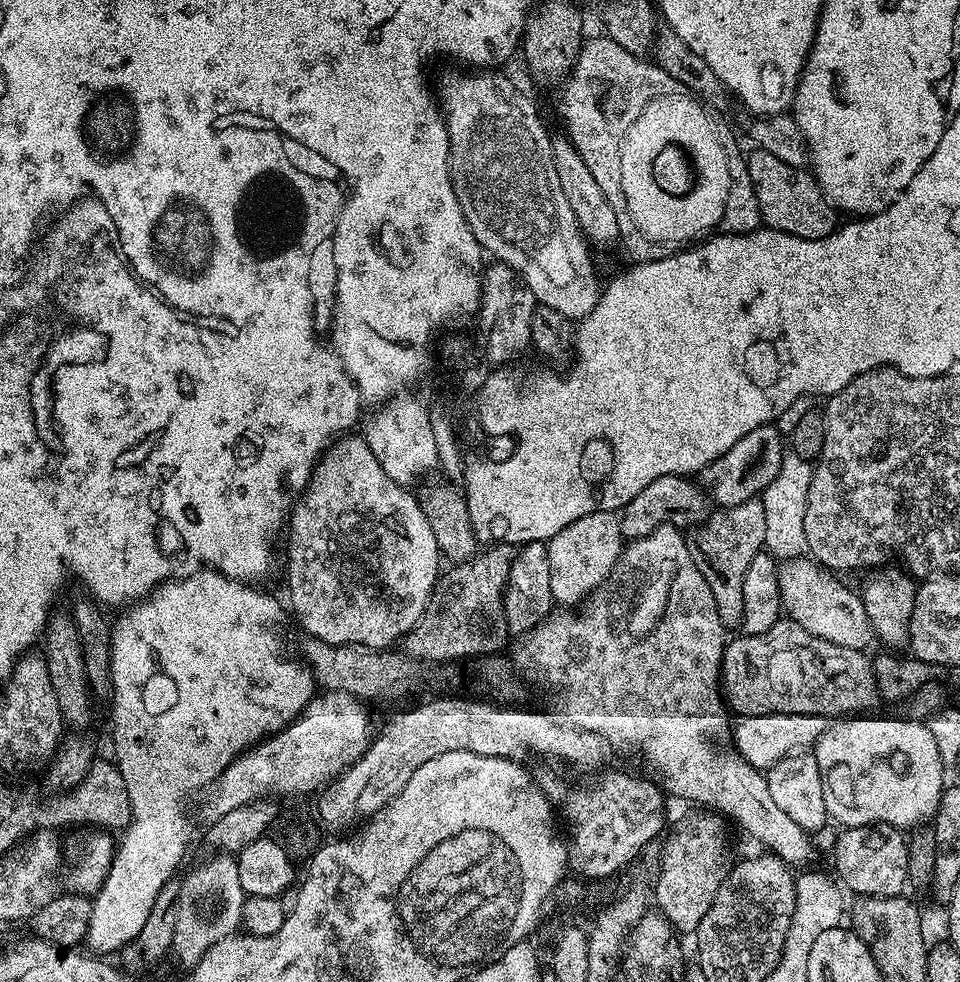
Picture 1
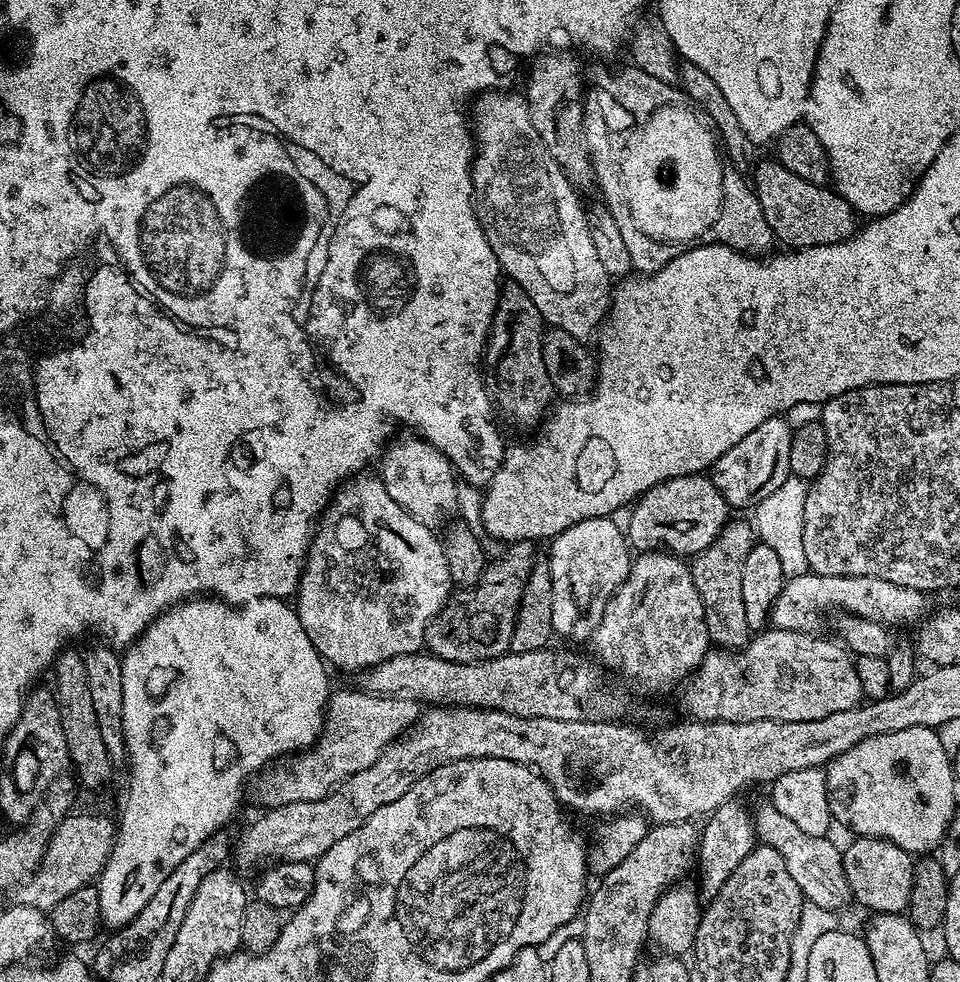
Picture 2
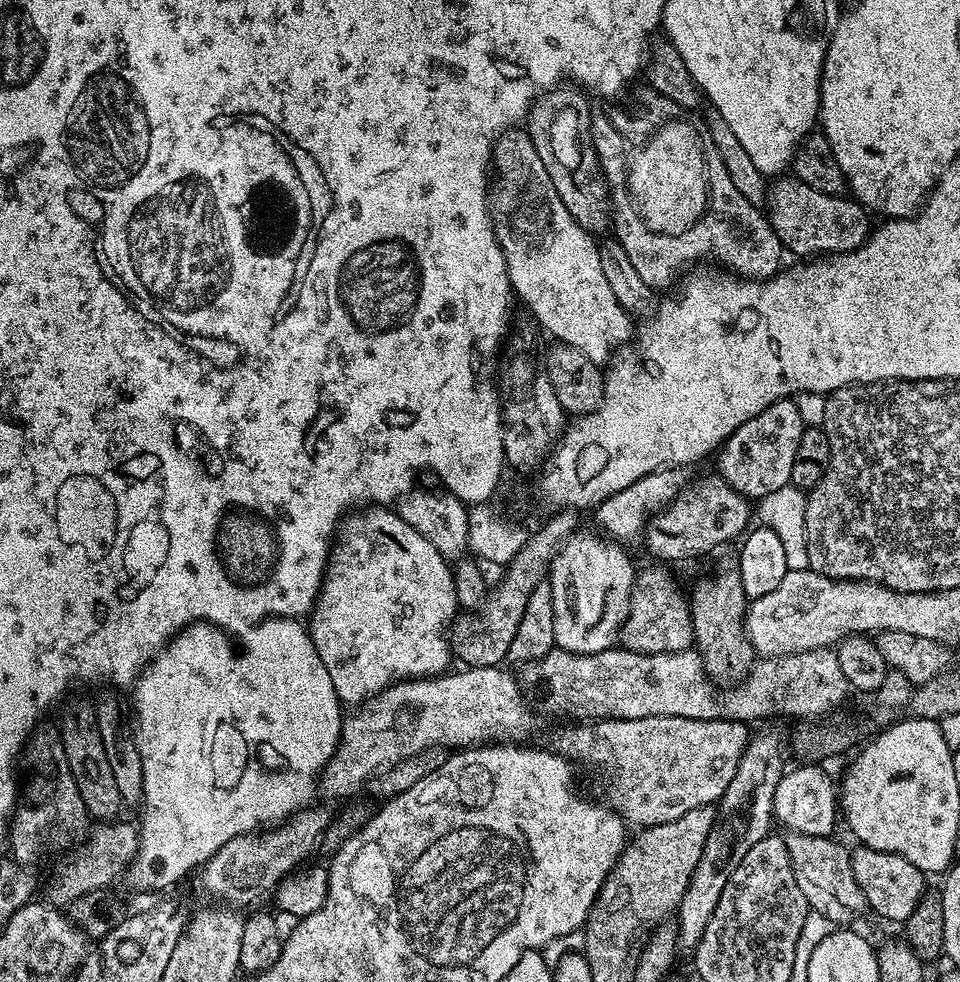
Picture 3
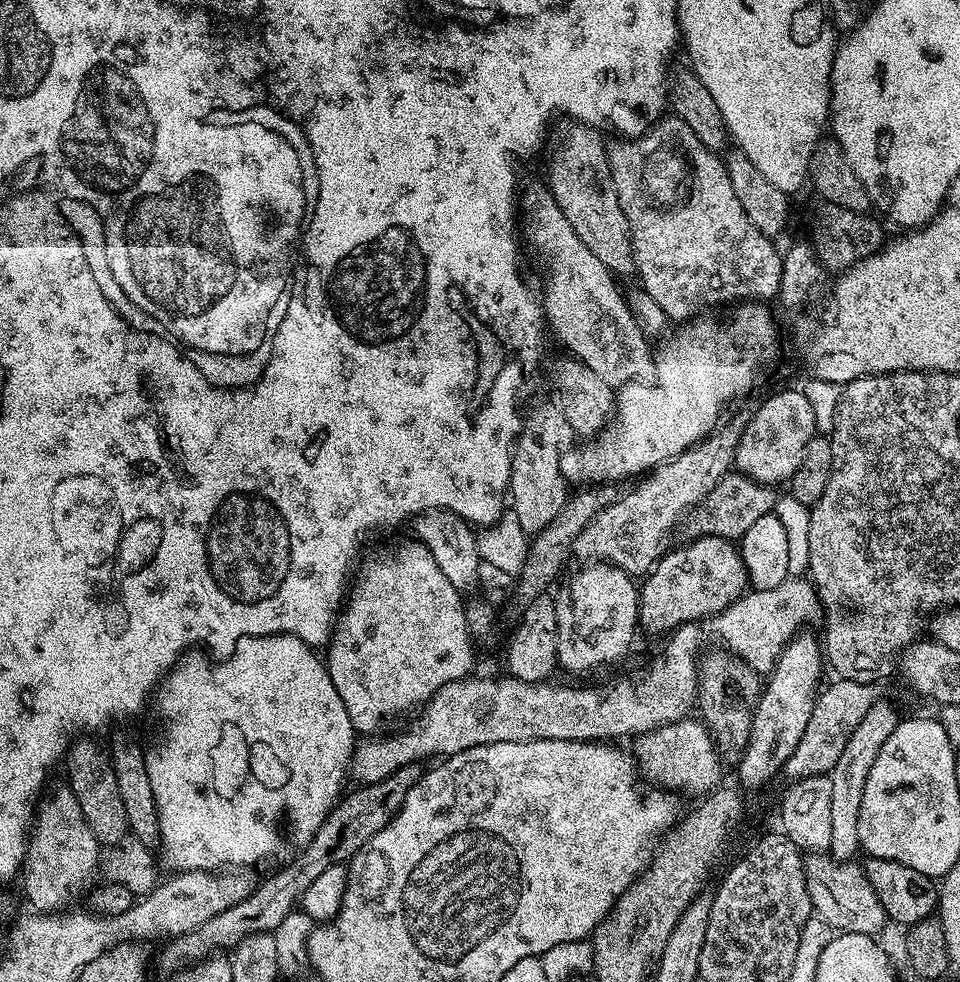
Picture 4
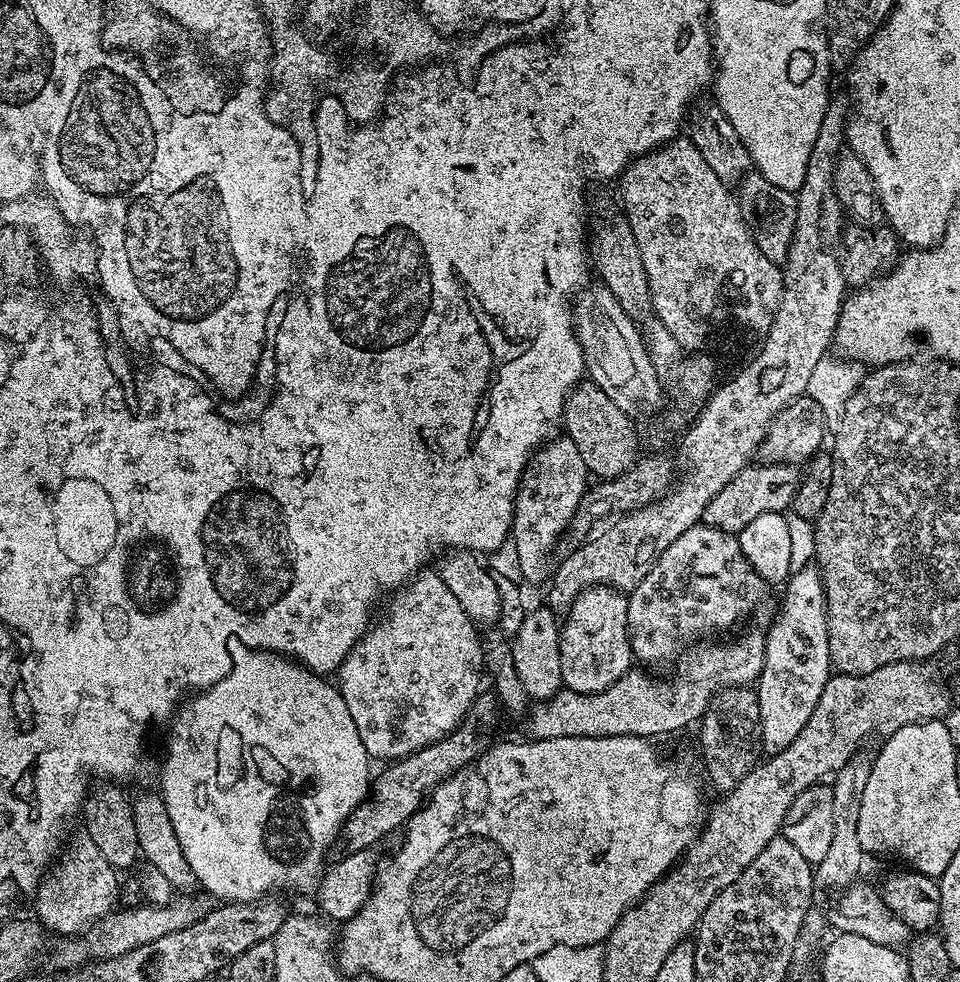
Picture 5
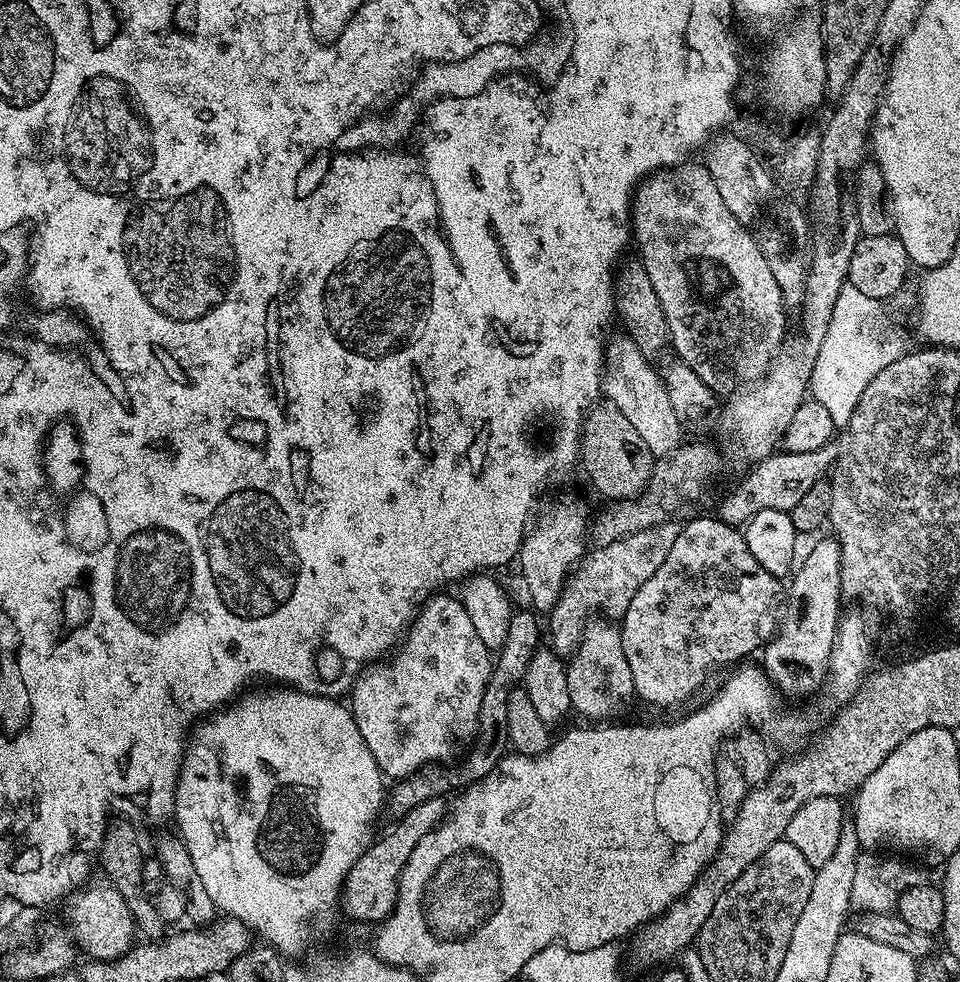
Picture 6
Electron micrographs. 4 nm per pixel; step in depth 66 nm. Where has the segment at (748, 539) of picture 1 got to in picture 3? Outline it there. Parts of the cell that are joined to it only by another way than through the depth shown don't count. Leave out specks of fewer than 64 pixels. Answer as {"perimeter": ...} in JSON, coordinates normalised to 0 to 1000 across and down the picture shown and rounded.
{"perimeter":[[[766,565],[752,567],[746,578],[746,587],[738,587],[728,593],[721,607],[719,605],[719,618],[723,656],[733,669],[733,680],[738,684],[739,692],[750,703],[774,697],[783,682],[785,661],[775,643],[777,608]]]}

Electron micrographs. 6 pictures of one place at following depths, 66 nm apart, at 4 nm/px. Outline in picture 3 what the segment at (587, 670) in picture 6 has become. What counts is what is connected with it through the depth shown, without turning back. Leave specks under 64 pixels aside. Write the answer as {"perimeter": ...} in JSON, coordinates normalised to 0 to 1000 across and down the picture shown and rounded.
{"perimeter":[[[601,540],[584,554],[570,590],[575,596],[579,659],[598,666],[623,666],[643,655],[665,586],[643,551],[618,542]]]}

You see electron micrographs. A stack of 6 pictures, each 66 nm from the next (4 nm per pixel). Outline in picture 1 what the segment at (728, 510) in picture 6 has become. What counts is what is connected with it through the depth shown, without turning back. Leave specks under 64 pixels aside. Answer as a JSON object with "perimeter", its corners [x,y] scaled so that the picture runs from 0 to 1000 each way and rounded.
{"perimeter":[[[691,485],[681,487],[669,503],[656,507],[656,511],[645,518],[644,529],[646,532],[646,544],[651,551],[664,550],[670,546],[675,546],[683,538],[692,535],[699,535],[701,538],[709,540],[724,539],[732,535],[740,521],[740,510],[733,504],[732,497],[728,492],[722,491],[717,485]]]}

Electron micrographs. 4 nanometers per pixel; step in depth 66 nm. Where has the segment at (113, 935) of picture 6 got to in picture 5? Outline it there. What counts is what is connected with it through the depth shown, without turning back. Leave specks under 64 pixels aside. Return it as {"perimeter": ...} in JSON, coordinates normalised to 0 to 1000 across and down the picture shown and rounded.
{"perimeter":[[[90,849],[84,850],[84,855],[73,860],[69,868],[70,864],[66,869],[67,877],[63,881],[59,879],[38,903],[35,933],[51,950],[59,949],[63,953],[79,955],[83,948],[84,952],[101,937],[117,932],[123,921],[123,888]]]}

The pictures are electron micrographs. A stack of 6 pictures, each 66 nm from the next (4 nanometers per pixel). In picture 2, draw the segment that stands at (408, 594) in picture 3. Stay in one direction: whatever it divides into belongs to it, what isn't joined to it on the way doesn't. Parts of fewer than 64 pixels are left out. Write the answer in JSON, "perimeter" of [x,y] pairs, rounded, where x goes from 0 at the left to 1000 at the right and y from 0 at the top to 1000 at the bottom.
{"perimeter":[[[368,483],[364,485],[347,500],[346,508],[342,510],[341,517],[333,522],[333,529],[328,535],[321,556],[321,564],[317,567],[317,577],[313,580],[313,593],[306,604],[308,624],[315,633],[315,642],[319,642],[323,654],[327,654],[327,662],[331,662],[333,669],[347,681],[349,681],[348,679],[359,680],[360,683],[368,684],[368,686],[374,686],[385,678],[394,678],[394,674],[402,674],[411,668],[436,665],[443,659],[442,641],[461,621],[464,613],[473,602],[473,594],[466,576],[459,547],[451,539],[440,536],[440,532],[435,532],[435,527],[431,527],[426,521],[419,519],[419,515],[415,515],[415,511],[410,511],[410,507],[406,507],[395,484],[379,484]]]}

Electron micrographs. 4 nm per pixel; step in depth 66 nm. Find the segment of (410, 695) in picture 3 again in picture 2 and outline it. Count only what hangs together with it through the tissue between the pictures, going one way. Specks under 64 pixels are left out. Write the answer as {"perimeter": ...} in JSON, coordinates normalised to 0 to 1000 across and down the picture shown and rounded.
{"perimeter":[[[354,701],[351,705],[349,702],[343,708],[342,720],[338,722],[338,744],[332,754],[320,764],[274,783],[261,795],[260,811],[272,819],[272,824],[343,811],[357,794],[373,788],[373,784],[381,784],[381,780],[390,780],[398,767],[439,728],[439,718],[432,713],[421,709],[392,709],[389,705],[368,701]]]}

